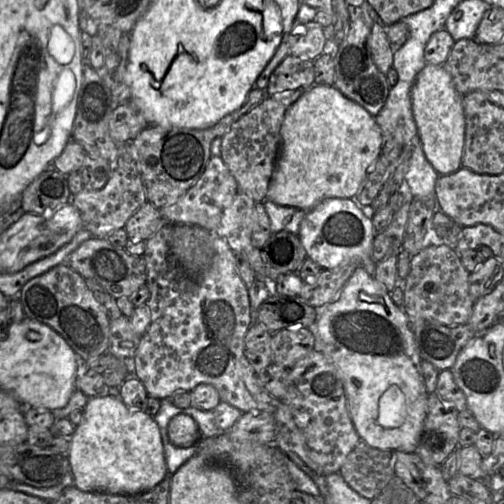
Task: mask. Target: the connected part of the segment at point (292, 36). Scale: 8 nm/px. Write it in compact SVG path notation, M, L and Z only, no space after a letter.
M295 20L287 33L287 40L290 54L313 61L323 52L327 42L324 27L315 20Z

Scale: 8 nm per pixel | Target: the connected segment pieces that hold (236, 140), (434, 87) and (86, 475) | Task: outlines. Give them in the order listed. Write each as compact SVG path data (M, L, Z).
M300 87L267 96L235 121L222 136L221 158L240 187L255 202L267 199L267 192L280 145L280 130L287 109L308 89Z
M427 63L411 89L412 112L423 151L440 175L454 173L462 166L466 127L462 99L443 65Z
M103 393L90 397L84 410L68 451L75 487L84 492L139 495L166 477L163 442L153 416L131 409L119 396Z

